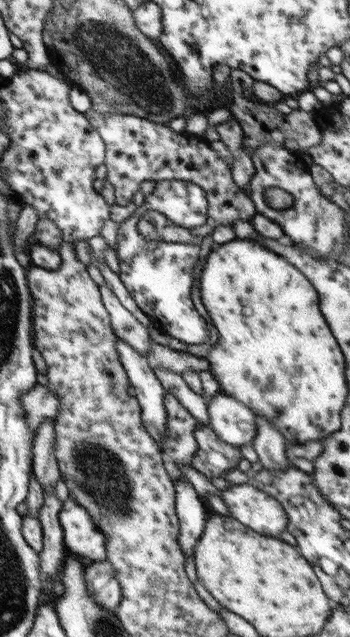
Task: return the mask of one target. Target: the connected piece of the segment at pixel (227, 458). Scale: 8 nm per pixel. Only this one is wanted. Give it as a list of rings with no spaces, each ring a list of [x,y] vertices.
[[[211,427],[195,430],[195,438],[198,449],[192,456],[191,466],[204,477],[224,478],[229,470],[237,467],[242,457],[240,448],[222,441]]]

